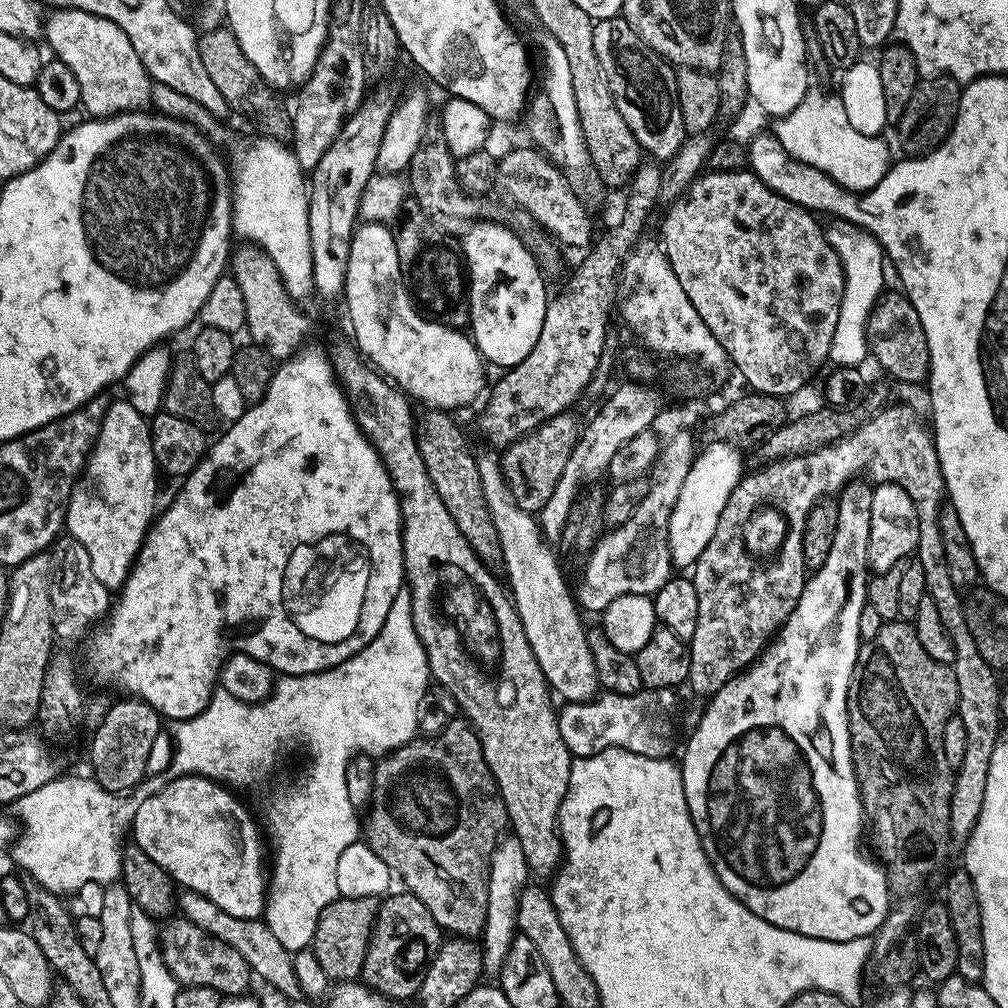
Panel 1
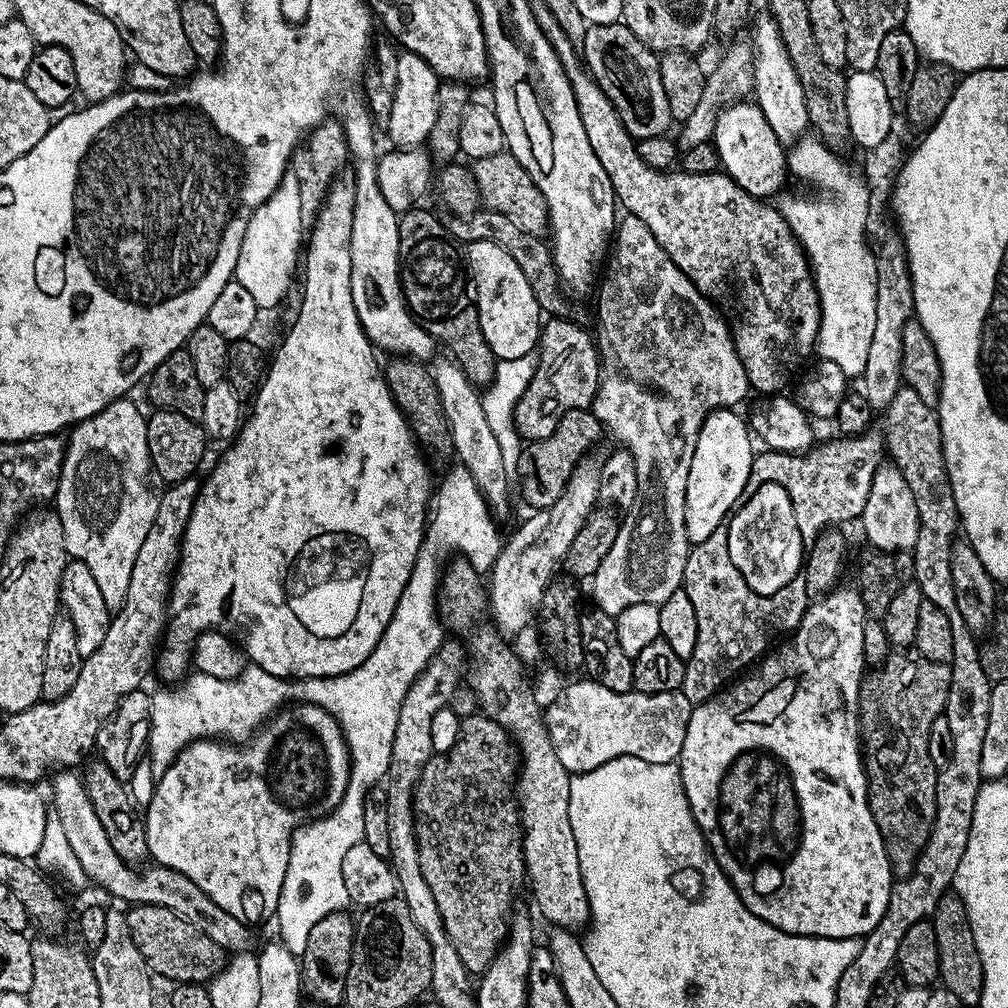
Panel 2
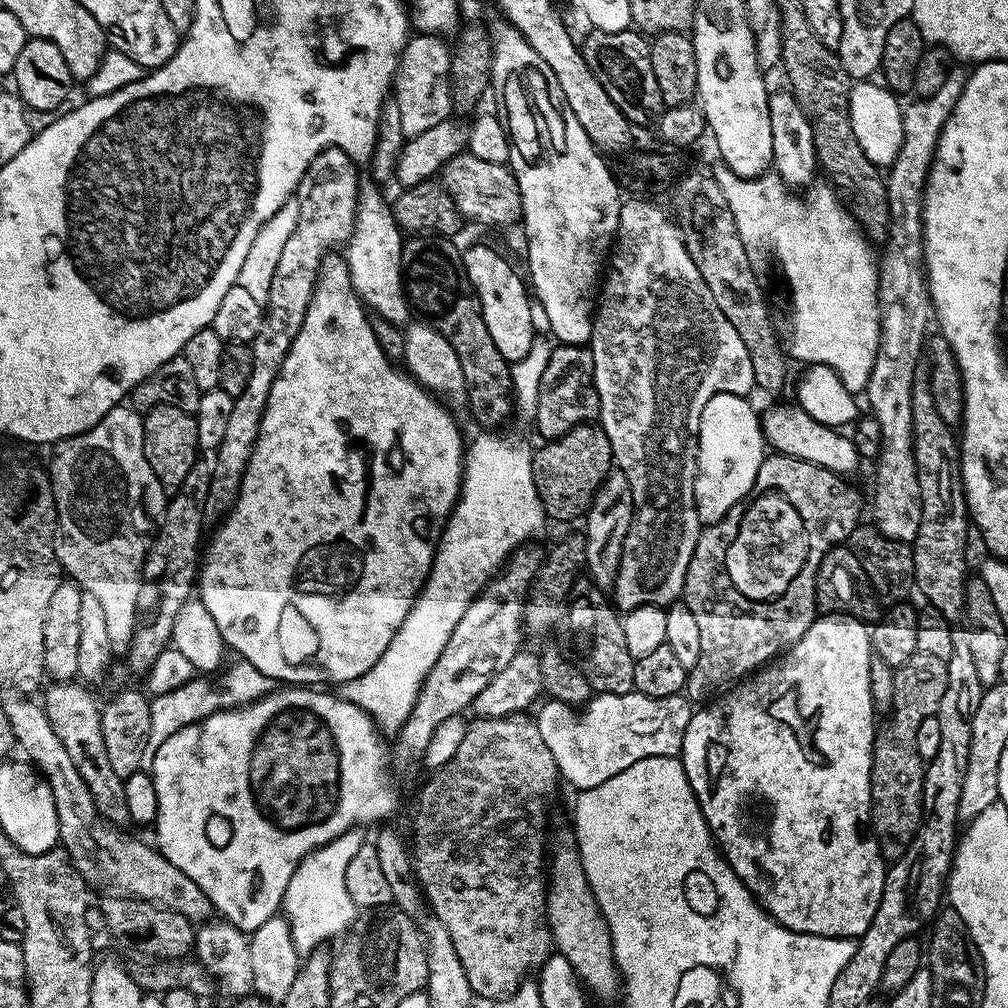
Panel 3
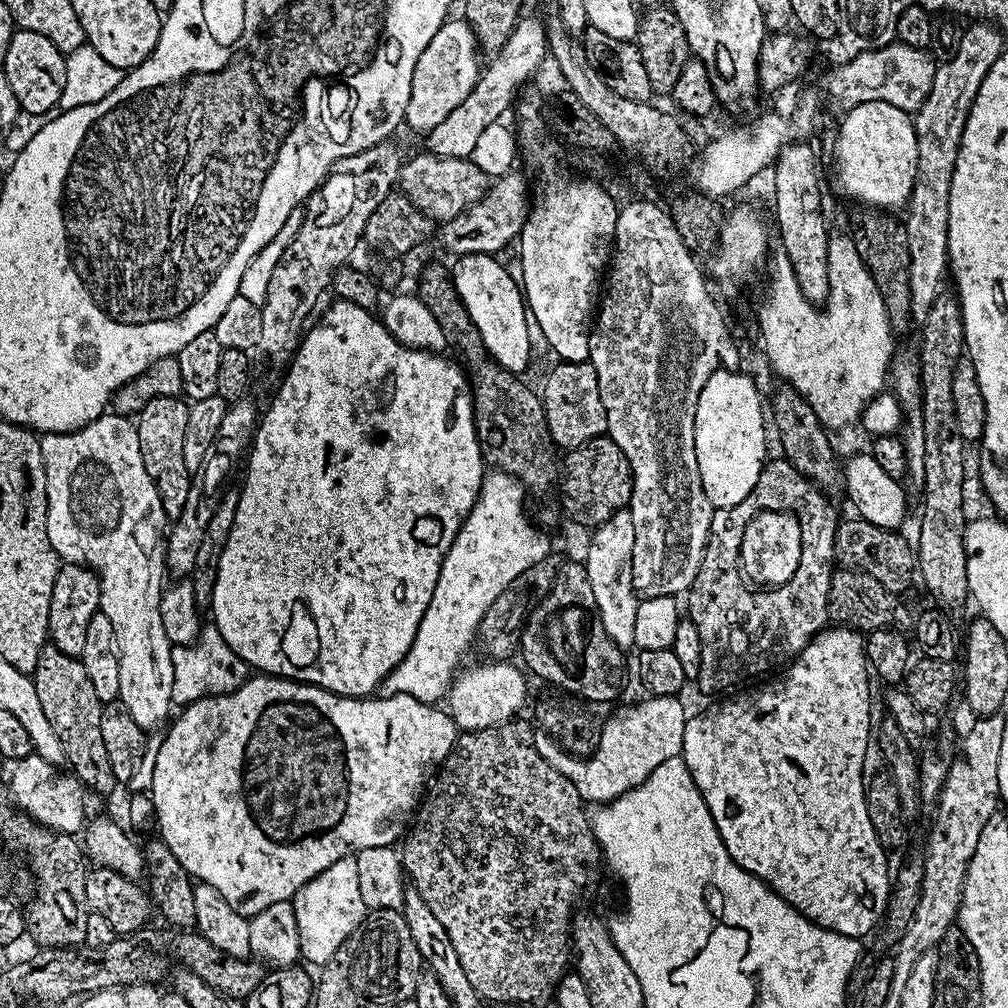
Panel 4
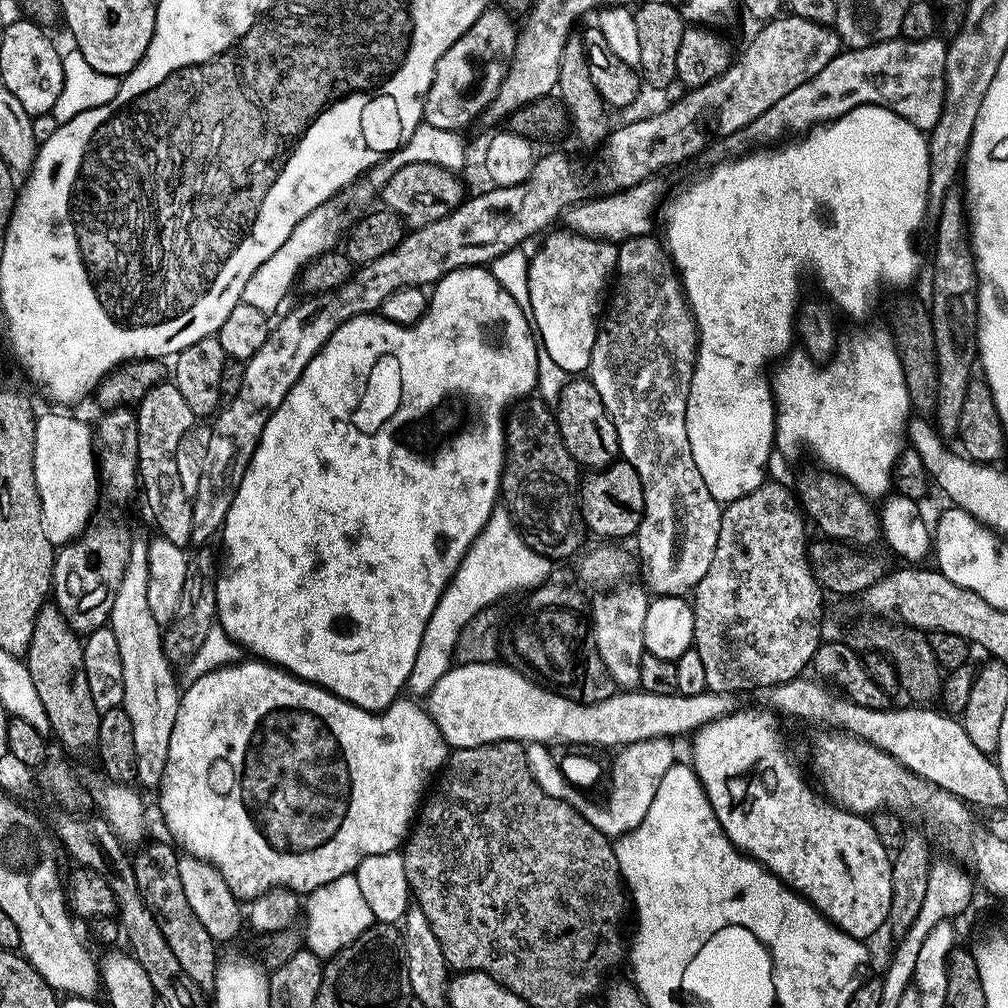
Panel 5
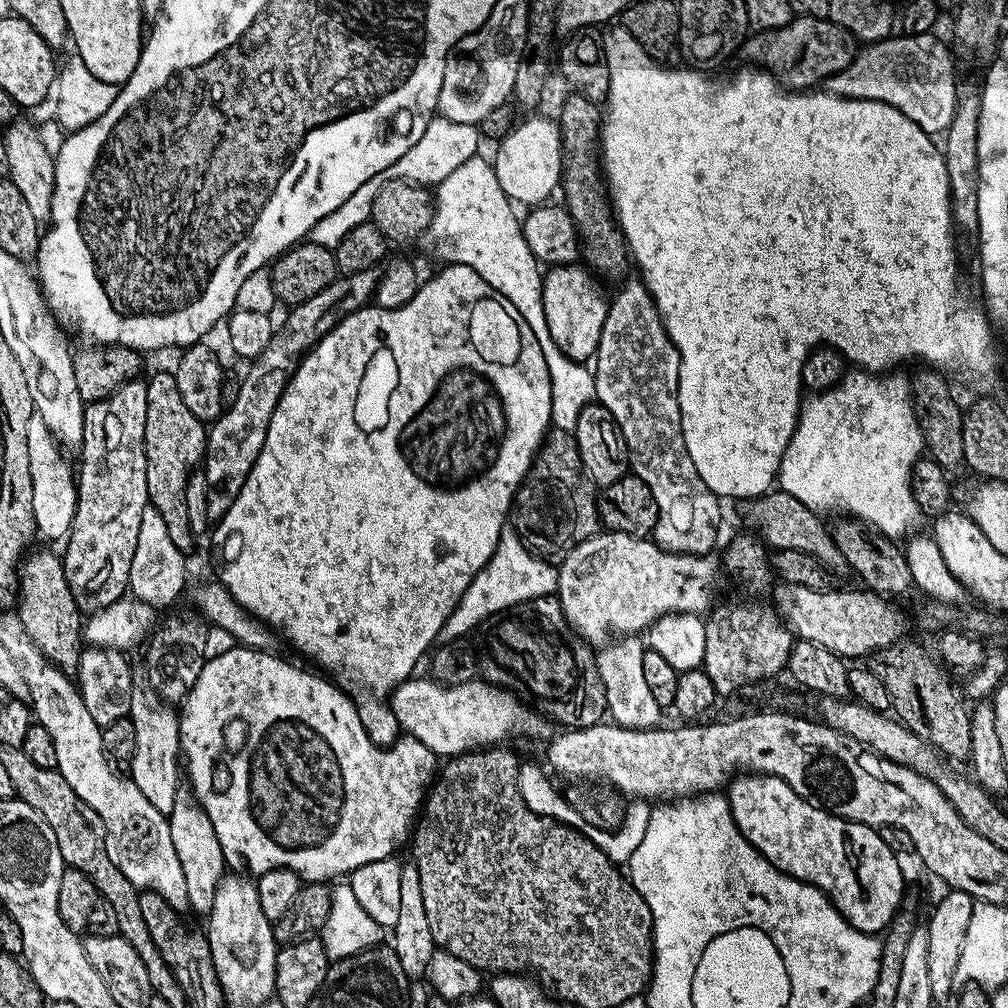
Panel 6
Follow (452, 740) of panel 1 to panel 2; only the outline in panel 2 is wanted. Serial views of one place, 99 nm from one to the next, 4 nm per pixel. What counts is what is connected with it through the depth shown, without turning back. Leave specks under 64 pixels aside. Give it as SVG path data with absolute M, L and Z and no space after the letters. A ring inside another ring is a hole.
M483 714L477 716L464 716L460 721L460 736L454 742L454 746L448 752L434 754L430 758L430 762L426 762L426 766L420 775L420 782L416 786L416 791L412 793L412 805L416 808L416 837L418 838L418 858L422 862L422 874L426 874L426 883L430 886L430 891L434 894L434 902L438 902L438 910L442 914L442 922L446 926L446 934L450 934L450 942L454 942L454 950L458 950L458 958L462 958L462 966L466 966L466 970L470 974L483 974L490 966L490 962L494 962L494 958L500 953L500 949L508 935L508 921L510 913L513 911L512 895L519 890L520 887L525 887L526 873L524 871L524 828L520 824L520 806L516 802L516 794L514 791L514 777L518 772L518 749L508 731L501 724L494 722L490 717Z

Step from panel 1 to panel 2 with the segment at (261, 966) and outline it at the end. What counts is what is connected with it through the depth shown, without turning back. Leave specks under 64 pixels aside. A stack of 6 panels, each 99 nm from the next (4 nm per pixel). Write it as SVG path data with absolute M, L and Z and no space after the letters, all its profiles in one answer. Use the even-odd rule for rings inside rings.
M72 770L57 771L55 776L50 804L53 809L56 807L54 815L61 820L70 848L81 863L89 881L101 884L110 895L125 900L128 906L153 904L172 910L178 914L178 918L184 918L195 929L202 930L203 934L227 953L247 952L252 948L251 927L243 920L234 918L232 914L227 914L226 910L222 910L222 906L218 906L214 898L207 896L198 886L194 886L194 882L190 882L186 874L178 874L178 870L159 866L137 870L133 865L124 864L122 858L114 854L114 846L110 846L110 838L106 838L106 830L102 830L102 822L98 822L98 814L94 814L94 806L84 789L83 779Z

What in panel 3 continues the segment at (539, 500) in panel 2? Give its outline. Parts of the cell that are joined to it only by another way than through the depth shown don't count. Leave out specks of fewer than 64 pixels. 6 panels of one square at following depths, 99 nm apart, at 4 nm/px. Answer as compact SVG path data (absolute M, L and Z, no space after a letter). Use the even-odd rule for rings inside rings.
M585 422L571 428L565 436L556 440L541 443L541 448L535 449L532 457L532 469L534 470L534 486L538 490L538 498L542 502L545 513L556 520L576 520L587 513L588 507L592 505L598 489L604 485L604 479L608 473L613 471L614 461L612 458L612 447L610 438L606 438L603 428L596 422Z

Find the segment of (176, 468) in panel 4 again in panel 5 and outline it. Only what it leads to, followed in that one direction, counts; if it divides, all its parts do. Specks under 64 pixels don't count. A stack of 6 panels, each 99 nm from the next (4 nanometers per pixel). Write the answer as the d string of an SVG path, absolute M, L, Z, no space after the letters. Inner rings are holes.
M174 382L154 386L154 390L150 390L150 394L140 400L135 413L138 422L138 480L142 485L142 496L144 492L148 499L148 512L156 523L155 531L164 536L166 542L174 542L174 546L187 549L192 535L193 497L188 496L186 490L182 490L174 457L178 455L178 442L182 442L182 434L189 432L198 418L190 410L190 405L182 399Z

